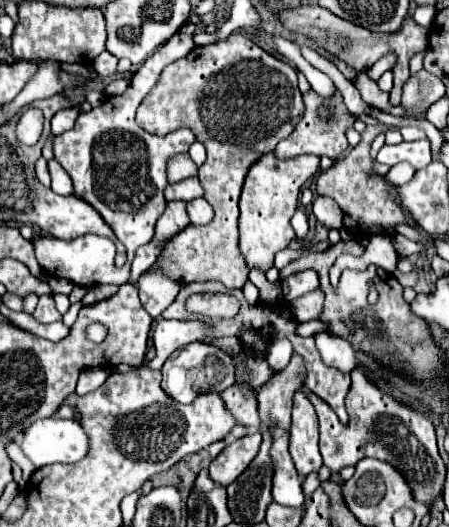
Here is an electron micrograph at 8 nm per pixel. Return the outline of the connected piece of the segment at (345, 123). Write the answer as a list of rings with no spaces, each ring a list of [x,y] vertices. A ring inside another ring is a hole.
[[[309,90],[309,92],[303,94],[303,102],[305,102],[307,110],[305,110],[301,122],[295,126],[295,130],[293,130],[291,136],[287,136],[285,140],[281,140],[281,142],[277,144],[275,154],[277,154],[279,158],[285,158],[285,156],[289,158],[289,156],[299,156],[299,154],[329,156],[331,160],[339,158],[339,156],[347,150],[347,146],[349,146],[345,134],[347,134],[349,128],[353,128],[353,124],[357,122],[357,116],[353,116],[353,114],[345,108],[345,104],[343,104],[343,96],[341,96],[339,90],[337,90],[329,100],[325,100],[323,96],[319,96],[315,90]],[[333,102],[335,102],[335,108],[337,108],[335,114],[333,114],[333,120],[331,120],[331,122],[321,122],[319,116],[317,116],[317,108],[319,108],[321,104],[333,104]]]

